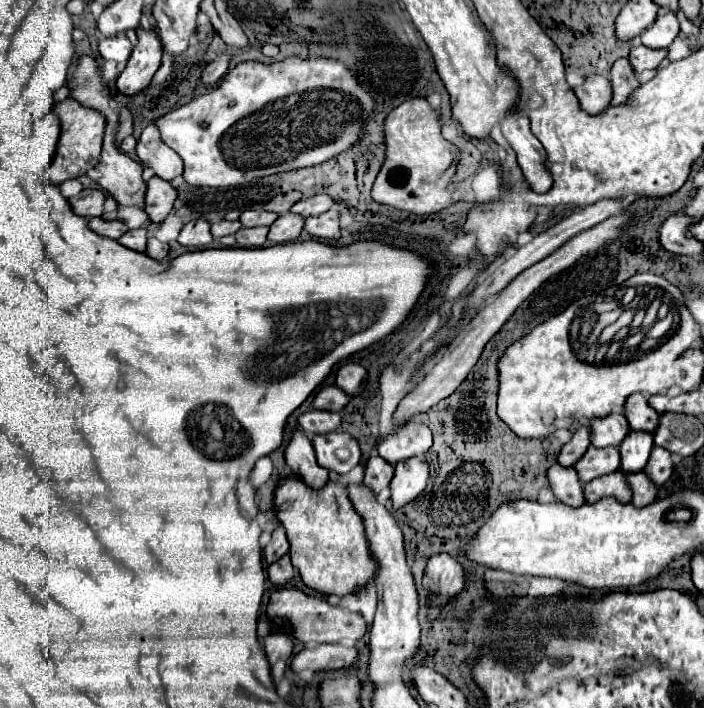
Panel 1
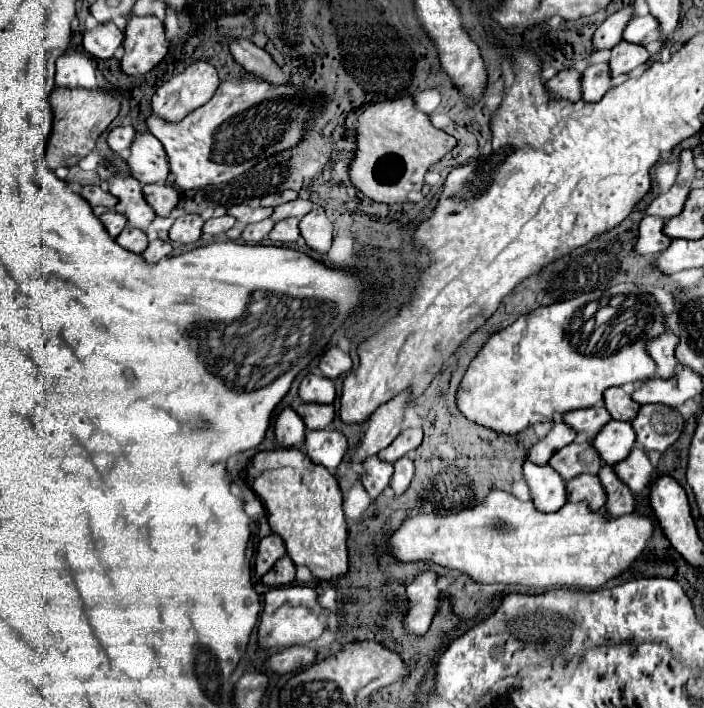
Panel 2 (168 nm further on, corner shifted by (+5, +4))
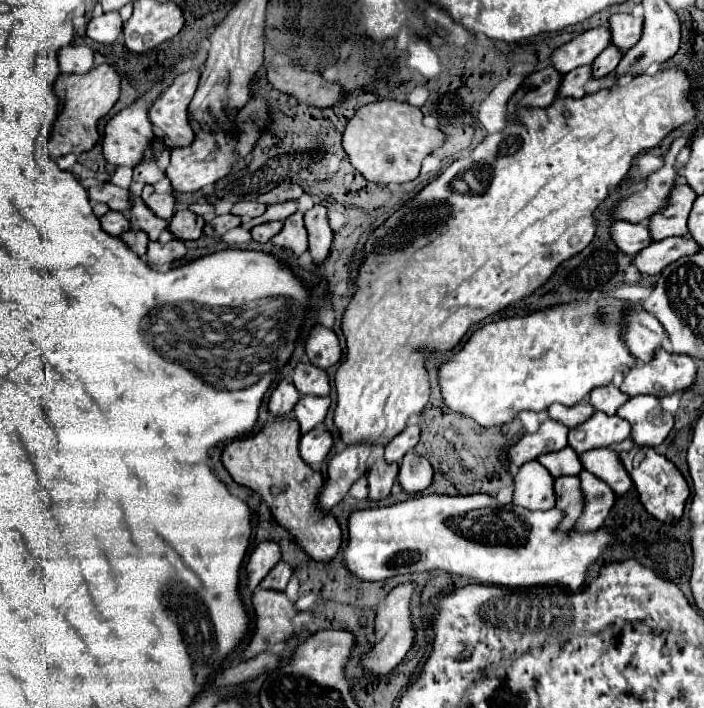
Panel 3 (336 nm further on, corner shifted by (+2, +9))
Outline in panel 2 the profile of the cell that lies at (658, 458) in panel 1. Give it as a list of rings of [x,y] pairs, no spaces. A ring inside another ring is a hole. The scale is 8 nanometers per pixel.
[[[641,448],[631,450],[623,462],[613,464],[613,470],[617,478],[629,486],[633,494],[639,494],[653,480],[653,474],[655,474],[645,450]]]

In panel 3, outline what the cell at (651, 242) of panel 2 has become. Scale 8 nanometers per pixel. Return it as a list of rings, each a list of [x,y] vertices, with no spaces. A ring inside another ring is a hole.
[[[616,221],[610,231],[612,231],[614,243],[628,255],[636,255],[638,251],[646,249],[646,245],[652,243],[650,229],[644,223],[630,225],[628,221]]]

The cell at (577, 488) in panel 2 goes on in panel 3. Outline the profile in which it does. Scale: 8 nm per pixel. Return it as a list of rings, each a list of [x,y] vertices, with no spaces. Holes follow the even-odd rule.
[[[558,477],[554,483],[554,491],[556,491],[556,507],[562,509],[566,513],[564,521],[562,521],[562,531],[572,529],[574,523],[578,521],[578,517],[582,515],[584,503],[586,499],[582,497],[582,487],[578,477]]]

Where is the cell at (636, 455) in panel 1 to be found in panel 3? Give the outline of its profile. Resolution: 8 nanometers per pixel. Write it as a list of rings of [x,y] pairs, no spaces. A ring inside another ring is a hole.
[[[596,411],[586,423],[570,429],[568,445],[576,453],[586,453],[590,449],[610,447],[628,437],[630,437],[630,425],[626,419],[618,415],[610,417],[602,411]]]

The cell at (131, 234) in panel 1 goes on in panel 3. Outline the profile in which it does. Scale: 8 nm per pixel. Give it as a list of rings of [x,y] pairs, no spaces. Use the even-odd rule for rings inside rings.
[[[130,229],[130,231],[122,233],[120,239],[122,239],[126,245],[130,245],[130,249],[136,251],[140,257],[146,255],[146,247],[148,247],[148,243],[150,243],[150,239],[146,237],[146,233],[142,233],[142,231],[138,231],[138,229]]]

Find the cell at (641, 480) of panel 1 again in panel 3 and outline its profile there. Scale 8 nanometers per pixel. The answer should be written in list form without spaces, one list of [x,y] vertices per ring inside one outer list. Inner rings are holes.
[[[588,471],[580,473],[580,481],[582,481],[584,497],[586,497],[586,507],[584,507],[582,517],[574,525],[574,529],[594,531],[594,529],[602,527],[602,523],[608,517],[610,509],[614,507],[618,495],[610,487],[606,487],[602,479],[594,477]]]

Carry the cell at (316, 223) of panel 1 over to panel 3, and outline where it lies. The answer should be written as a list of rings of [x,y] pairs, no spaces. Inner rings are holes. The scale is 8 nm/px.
[[[314,205],[304,213],[304,223],[308,231],[308,251],[316,263],[322,263],[328,257],[332,245],[332,229],[328,223],[326,207]]]

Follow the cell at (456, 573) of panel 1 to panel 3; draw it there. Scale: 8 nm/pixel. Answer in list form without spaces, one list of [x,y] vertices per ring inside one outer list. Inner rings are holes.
[[[402,583],[398,587],[394,587],[388,597],[384,599],[384,603],[378,605],[376,609],[376,635],[374,635],[374,651],[368,653],[364,657],[364,667],[370,669],[376,675],[386,675],[390,673],[402,659],[404,655],[412,649],[414,645],[414,623],[412,623],[412,613],[410,613],[410,601],[412,595],[418,593],[418,585],[416,583]]]

